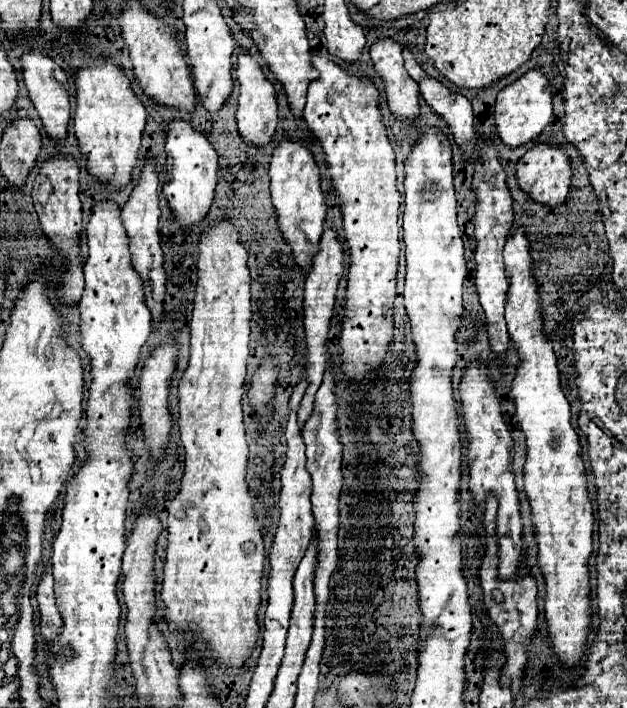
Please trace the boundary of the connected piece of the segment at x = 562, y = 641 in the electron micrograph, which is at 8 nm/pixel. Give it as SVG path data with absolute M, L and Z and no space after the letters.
M521 227L507 239L505 267L509 273L509 293L505 319L511 339L521 355L511 395L517 407L517 421L527 439L525 463L525 495L531 503L531 519L535 525L535 541L539 547L539 565L545 577L545 619L549 625L551 647L565 665L581 659L585 639L589 635L589 571L587 561L593 551L593 509L587 493L587 477L581 459L579 437L571 425L571 407L561 391L561 377L553 343L545 337L543 319L539 315L539 295L531 273L529 243Z

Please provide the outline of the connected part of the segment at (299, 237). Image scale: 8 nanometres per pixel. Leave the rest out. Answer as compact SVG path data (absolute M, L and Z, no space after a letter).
M285 139L275 147L269 177L271 177L271 199L277 211L283 241L291 247L295 265L301 267L303 273L309 273L311 261L319 251L319 241L323 235L327 215L327 205L319 185L319 167L315 165L313 155L299 141Z

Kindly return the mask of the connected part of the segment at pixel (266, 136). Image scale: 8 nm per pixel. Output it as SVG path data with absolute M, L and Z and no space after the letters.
M241 53L237 61L237 81L239 81L239 105L237 105L237 129L245 143L255 147L265 147L273 141L277 131L277 97L273 85L265 79L263 69L249 53Z

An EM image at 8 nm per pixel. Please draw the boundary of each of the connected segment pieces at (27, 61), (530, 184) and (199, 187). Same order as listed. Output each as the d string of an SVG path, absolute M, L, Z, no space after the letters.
M25 53L21 57L23 61L23 81L29 93L31 103L37 109L37 115L43 123L45 133L49 135L49 139L53 141L65 141L67 139L67 125L69 125L69 117L71 117L71 103L69 103L69 93L67 93L67 75L65 71L49 57L45 57L43 53Z
M533 145L517 163L517 185L519 189L531 197L533 201L541 205L561 205L567 197L569 183L571 183L571 163L569 157L561 147L551 147L551 145Z
M187 121L171 123L167 143L165 143L165 153L167 153L169 167L167 167L167 175L163 183L163 195L181 229L193 231L193 227L209 213L213 197L215 197L217 153L207 141L207 137L195 131Z

